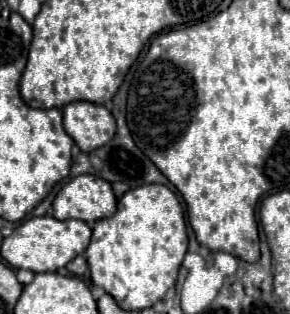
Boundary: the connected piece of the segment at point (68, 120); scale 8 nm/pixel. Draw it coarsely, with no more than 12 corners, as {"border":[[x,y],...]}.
{"border":[[93,102],[67,104],[63,126],[83,152],[115,134],[113,114]]}

